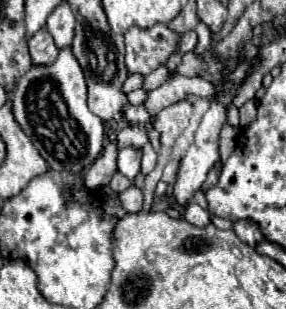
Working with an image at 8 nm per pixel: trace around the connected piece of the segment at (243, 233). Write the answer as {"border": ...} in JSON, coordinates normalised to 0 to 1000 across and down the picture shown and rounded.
{"border":[[[825,712],[818,718],[818,751],[846,783],[874,790],[881,803],[895,803],[923,777],[923,764],[916,764],[916,751],[909,751],[909,738],[888,712]]]}

